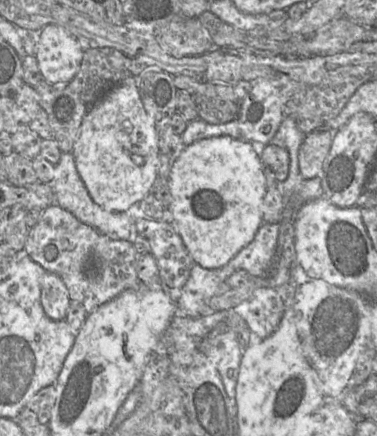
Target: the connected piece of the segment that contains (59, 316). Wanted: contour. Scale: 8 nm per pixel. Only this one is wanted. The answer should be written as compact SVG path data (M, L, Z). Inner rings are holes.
M46 271L41 277L41 304L46 315L55 321L65 320L70 301L69 291L63 280Z

